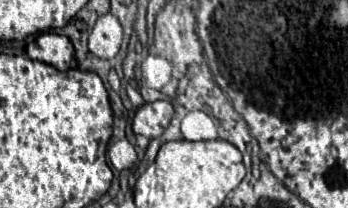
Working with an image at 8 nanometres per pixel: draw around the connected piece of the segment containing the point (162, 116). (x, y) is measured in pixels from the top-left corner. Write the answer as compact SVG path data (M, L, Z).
M154 101L144 103L132 121L132 129L136 135L144 135L148 139L160 137L174 117L174 107L170 101Z

